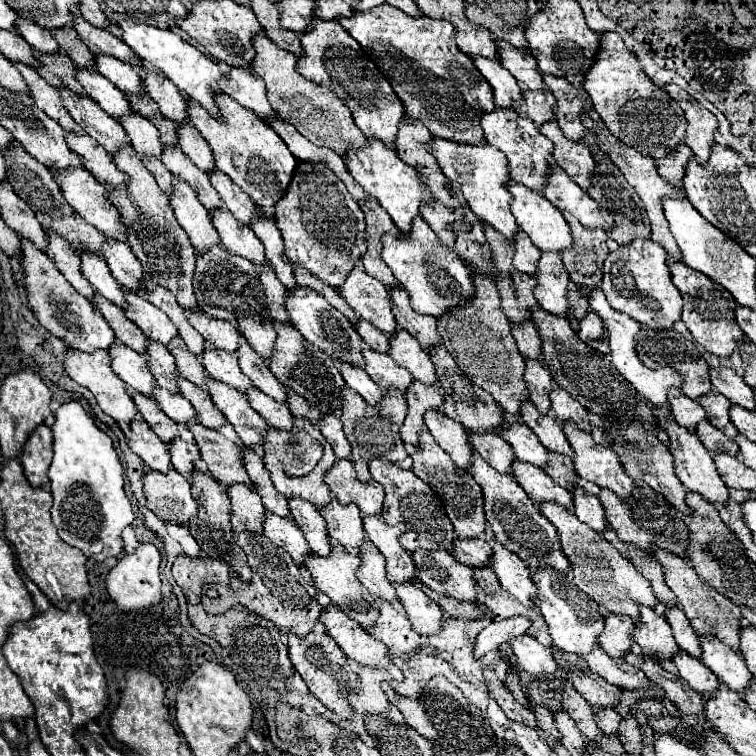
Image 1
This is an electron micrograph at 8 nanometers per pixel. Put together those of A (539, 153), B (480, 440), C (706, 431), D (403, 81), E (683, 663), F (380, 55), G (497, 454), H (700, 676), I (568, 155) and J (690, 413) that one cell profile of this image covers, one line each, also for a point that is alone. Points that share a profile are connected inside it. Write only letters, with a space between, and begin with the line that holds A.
A
B G
C
D F
E H
I
J

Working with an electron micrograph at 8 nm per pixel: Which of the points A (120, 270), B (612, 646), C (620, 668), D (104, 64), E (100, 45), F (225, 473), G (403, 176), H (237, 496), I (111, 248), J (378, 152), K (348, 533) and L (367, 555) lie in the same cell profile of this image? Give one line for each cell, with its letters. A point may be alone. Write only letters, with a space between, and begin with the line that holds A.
A I
B
C
D
E
F
G J
H
K
L

